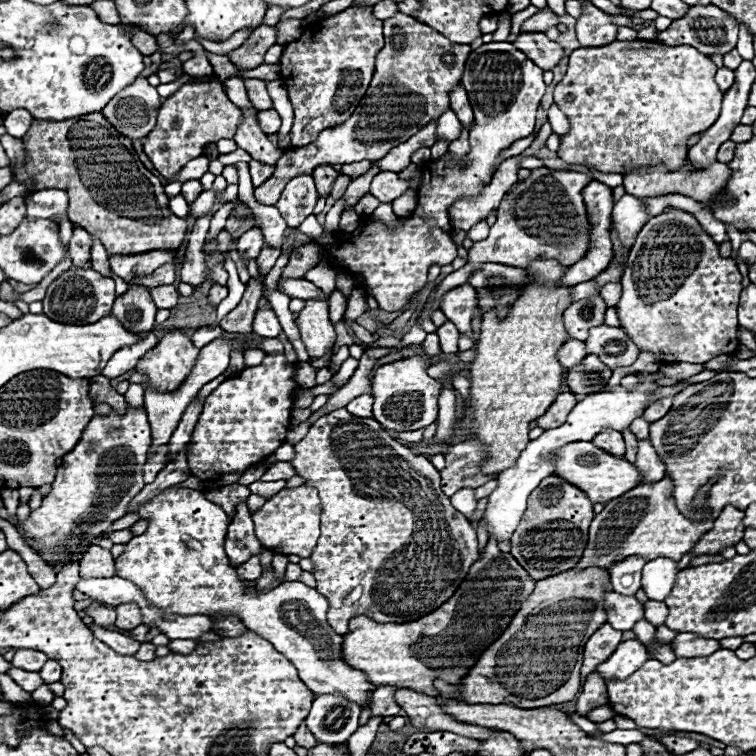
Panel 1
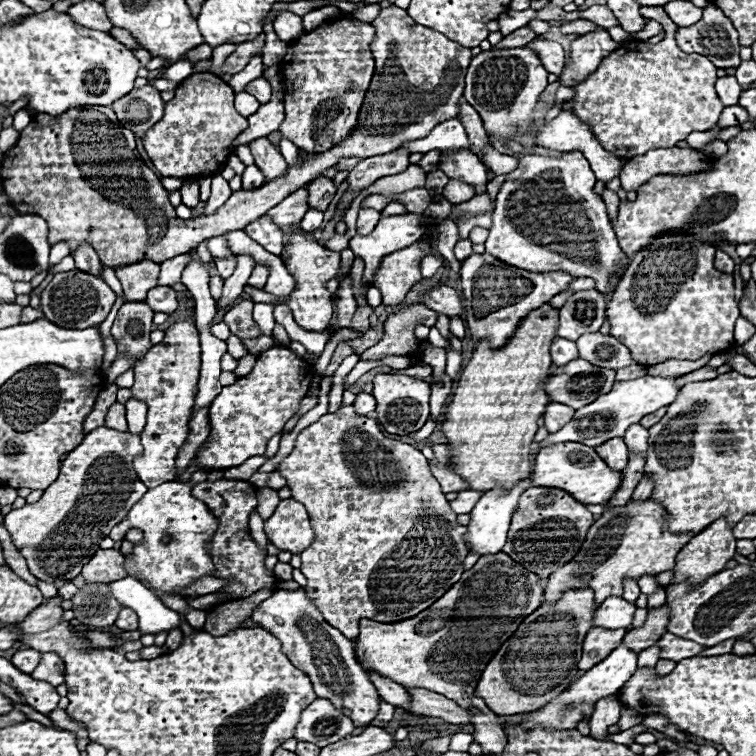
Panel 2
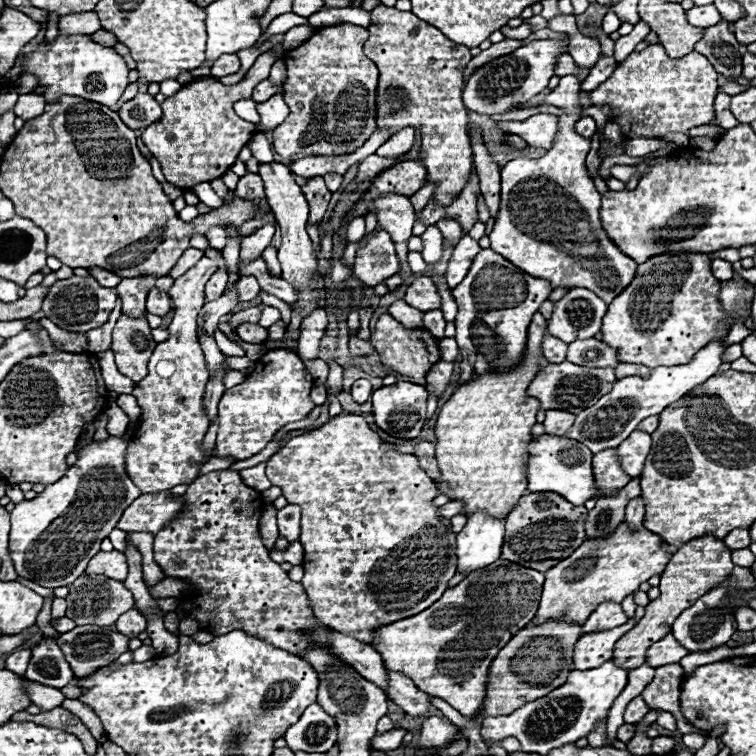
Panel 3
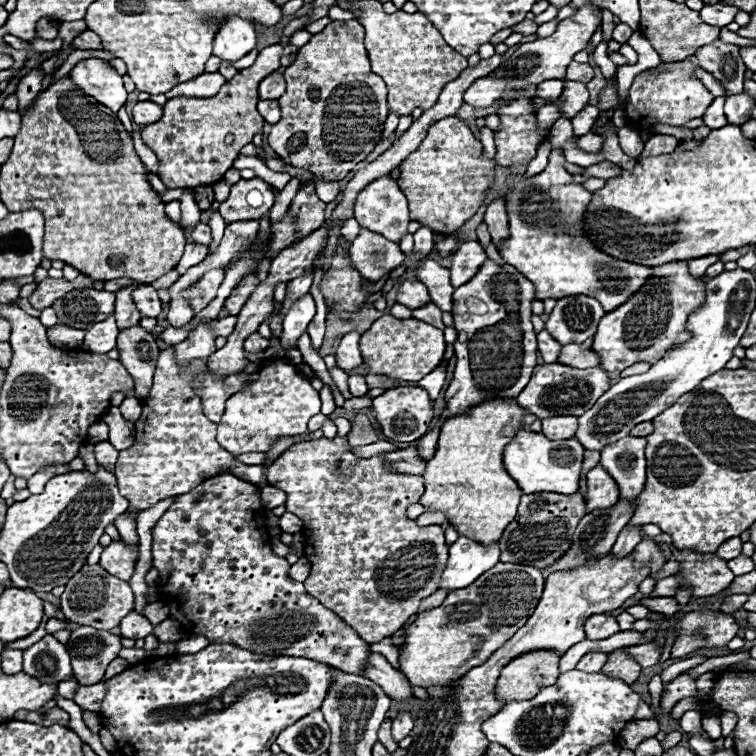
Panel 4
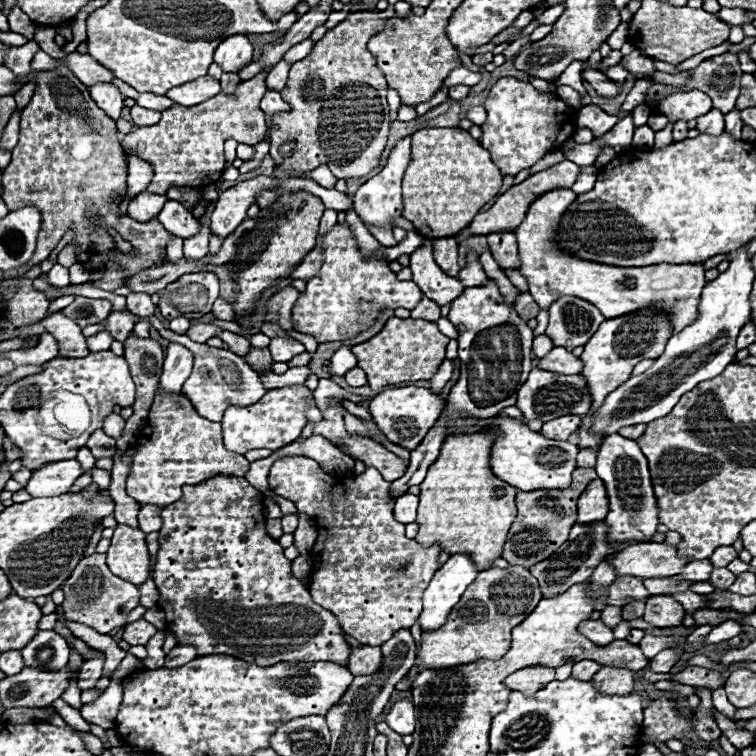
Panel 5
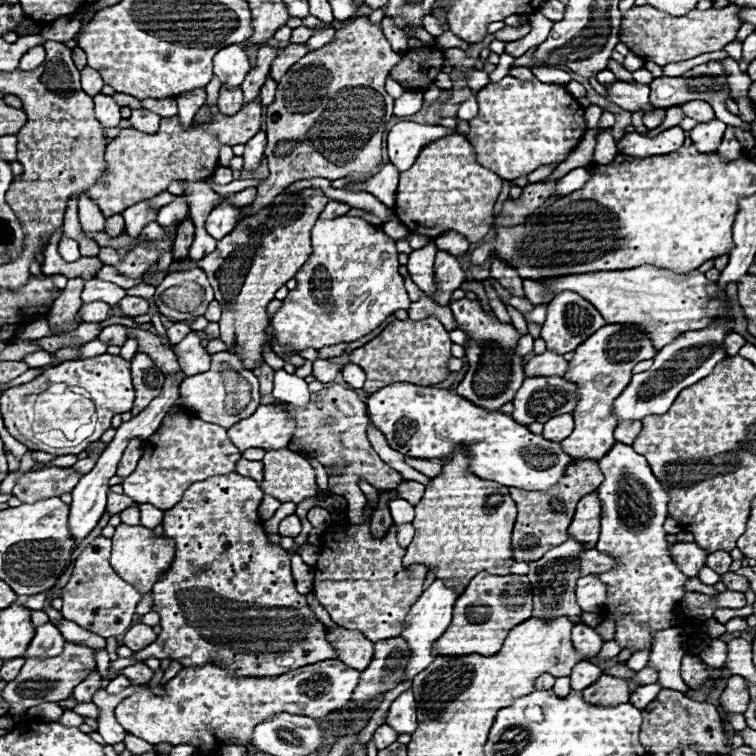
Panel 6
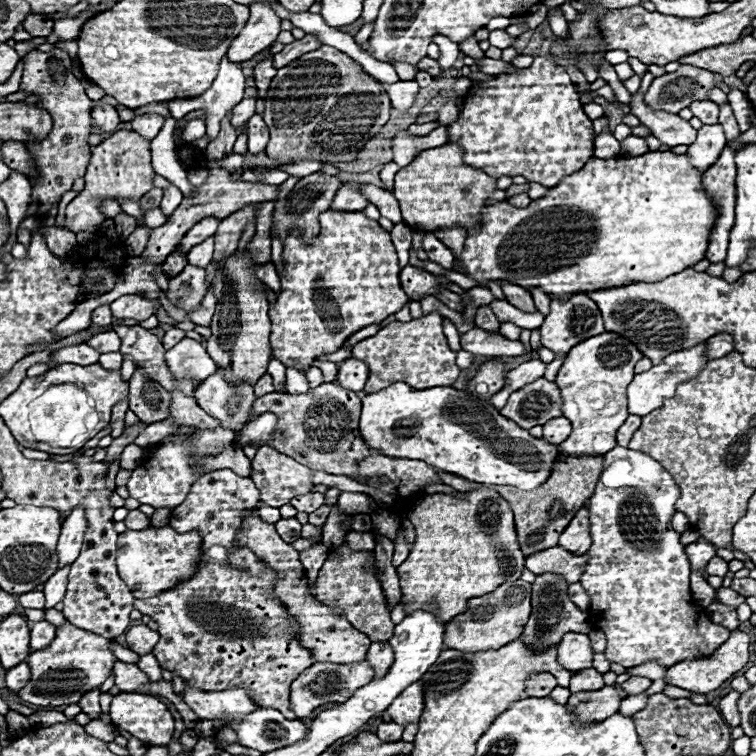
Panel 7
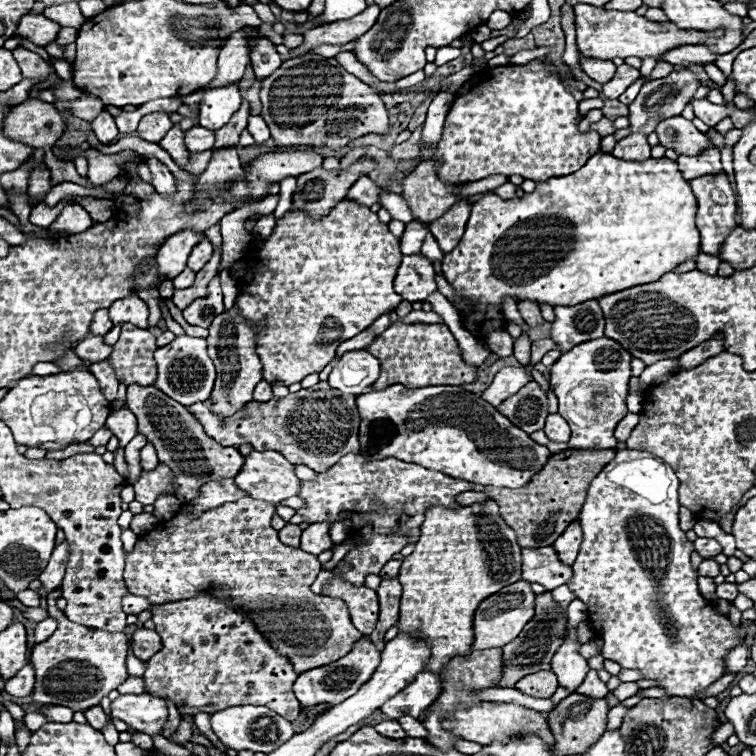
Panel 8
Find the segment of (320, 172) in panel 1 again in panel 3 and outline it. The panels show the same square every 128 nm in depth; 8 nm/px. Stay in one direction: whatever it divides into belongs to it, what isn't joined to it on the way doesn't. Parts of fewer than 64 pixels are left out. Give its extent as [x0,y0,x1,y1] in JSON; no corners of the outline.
[302,176,332,224]

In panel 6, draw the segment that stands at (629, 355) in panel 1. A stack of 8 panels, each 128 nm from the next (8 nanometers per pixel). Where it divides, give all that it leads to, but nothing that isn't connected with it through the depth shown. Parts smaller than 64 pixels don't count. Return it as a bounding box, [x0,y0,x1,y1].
[524,352,568,376]

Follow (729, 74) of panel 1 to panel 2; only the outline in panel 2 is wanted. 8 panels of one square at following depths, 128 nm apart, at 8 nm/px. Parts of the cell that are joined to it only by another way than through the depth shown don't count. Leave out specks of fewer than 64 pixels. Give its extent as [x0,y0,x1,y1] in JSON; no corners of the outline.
[716,76,742,106]

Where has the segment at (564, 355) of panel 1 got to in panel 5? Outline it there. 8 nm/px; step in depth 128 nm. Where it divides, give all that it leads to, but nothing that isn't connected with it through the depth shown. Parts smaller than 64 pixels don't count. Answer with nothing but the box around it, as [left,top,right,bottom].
[532,334,554,358]

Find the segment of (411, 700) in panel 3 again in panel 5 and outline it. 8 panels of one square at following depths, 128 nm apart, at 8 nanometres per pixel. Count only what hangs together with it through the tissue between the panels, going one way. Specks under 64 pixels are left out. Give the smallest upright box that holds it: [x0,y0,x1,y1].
[348,646,382,676]

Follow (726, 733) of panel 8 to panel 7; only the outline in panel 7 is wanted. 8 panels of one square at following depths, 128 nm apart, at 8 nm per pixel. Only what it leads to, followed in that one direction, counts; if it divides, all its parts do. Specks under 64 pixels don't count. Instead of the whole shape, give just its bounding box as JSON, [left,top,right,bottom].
[720,690,740,728]

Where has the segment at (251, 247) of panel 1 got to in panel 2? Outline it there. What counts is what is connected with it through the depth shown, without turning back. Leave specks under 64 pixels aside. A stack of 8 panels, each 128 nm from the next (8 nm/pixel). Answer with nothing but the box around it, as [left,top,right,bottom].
[216,256,256,308]

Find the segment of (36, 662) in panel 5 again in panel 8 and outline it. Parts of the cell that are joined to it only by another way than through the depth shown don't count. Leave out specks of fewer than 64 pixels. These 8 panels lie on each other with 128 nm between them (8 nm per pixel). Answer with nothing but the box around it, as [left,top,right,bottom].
[34,618,58,642]

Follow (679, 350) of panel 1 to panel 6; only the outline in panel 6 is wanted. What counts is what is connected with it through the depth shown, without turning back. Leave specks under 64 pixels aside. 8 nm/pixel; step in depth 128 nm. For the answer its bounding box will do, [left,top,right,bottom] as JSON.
[562,324,656,460]

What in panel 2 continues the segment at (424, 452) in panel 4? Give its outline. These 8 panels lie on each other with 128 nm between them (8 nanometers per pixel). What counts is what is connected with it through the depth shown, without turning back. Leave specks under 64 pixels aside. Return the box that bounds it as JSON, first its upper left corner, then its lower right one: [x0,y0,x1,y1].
[460,252,574,350]

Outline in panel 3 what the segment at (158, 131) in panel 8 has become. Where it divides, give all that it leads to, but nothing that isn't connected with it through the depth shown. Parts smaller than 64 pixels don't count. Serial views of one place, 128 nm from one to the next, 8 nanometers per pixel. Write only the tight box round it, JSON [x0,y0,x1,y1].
[118,94,162,130]

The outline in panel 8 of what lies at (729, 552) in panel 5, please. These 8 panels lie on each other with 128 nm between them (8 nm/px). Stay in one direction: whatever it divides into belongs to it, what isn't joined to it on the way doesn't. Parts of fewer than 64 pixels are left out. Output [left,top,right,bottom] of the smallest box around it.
[698,560,720,578]

